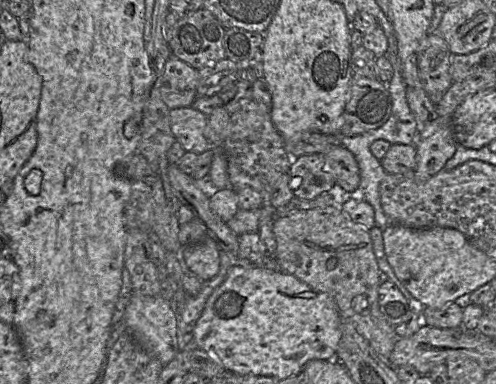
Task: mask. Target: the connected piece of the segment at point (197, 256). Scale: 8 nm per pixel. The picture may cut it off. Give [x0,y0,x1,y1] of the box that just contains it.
[183,236,220,281]

